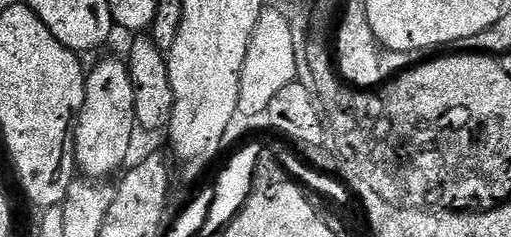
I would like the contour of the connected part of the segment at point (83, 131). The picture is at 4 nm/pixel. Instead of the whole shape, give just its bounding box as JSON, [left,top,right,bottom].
[72,57,136,180]

